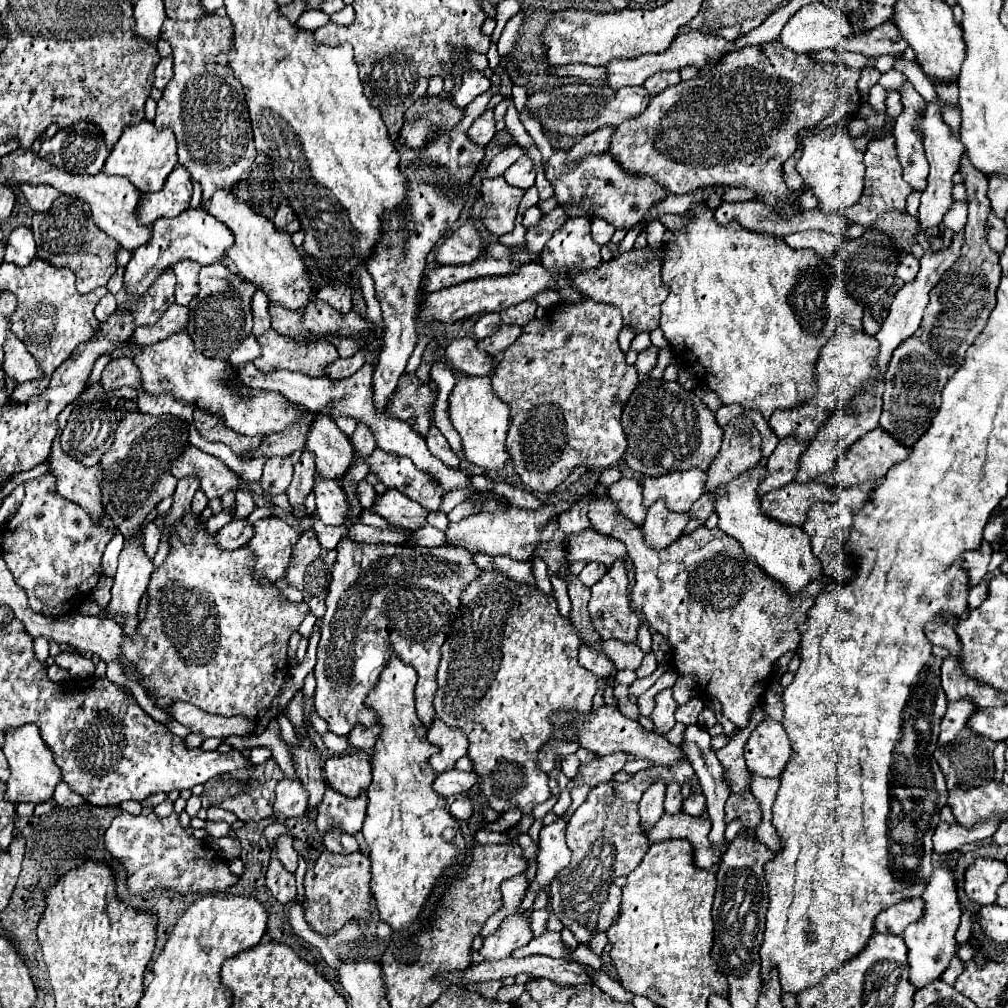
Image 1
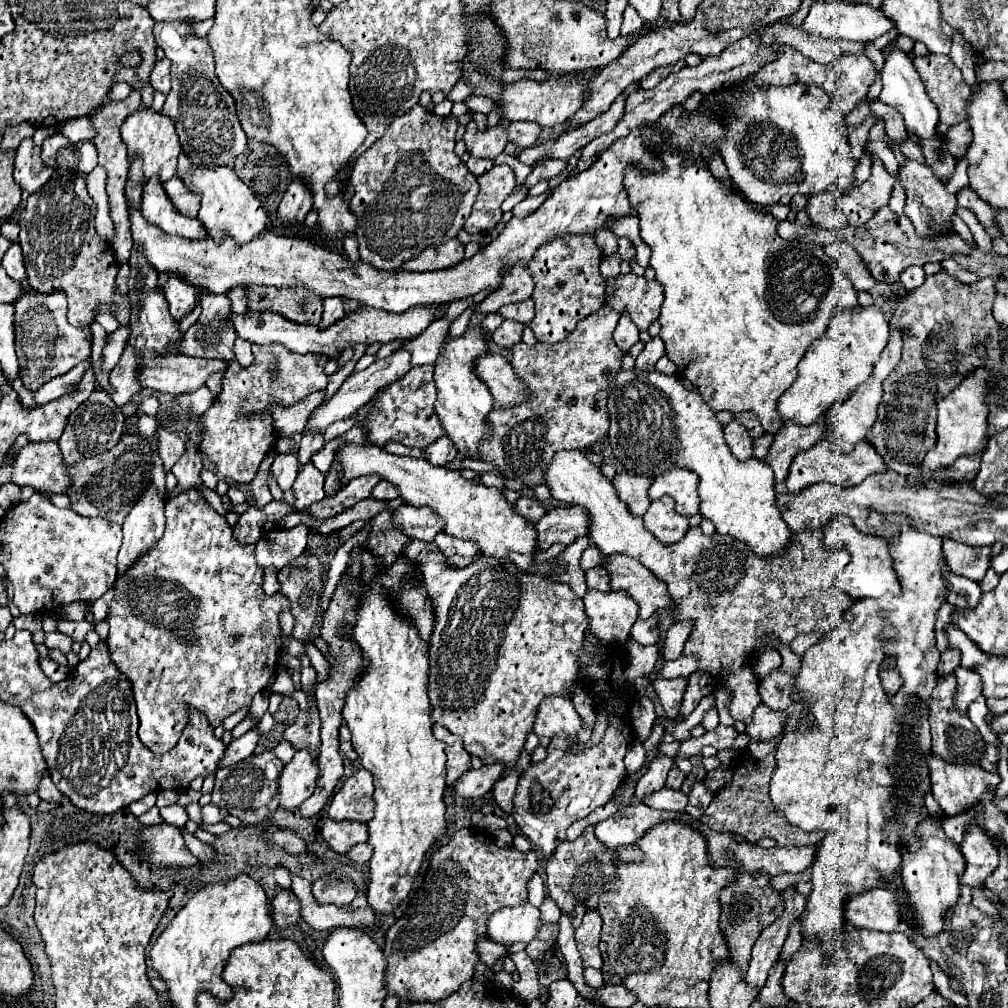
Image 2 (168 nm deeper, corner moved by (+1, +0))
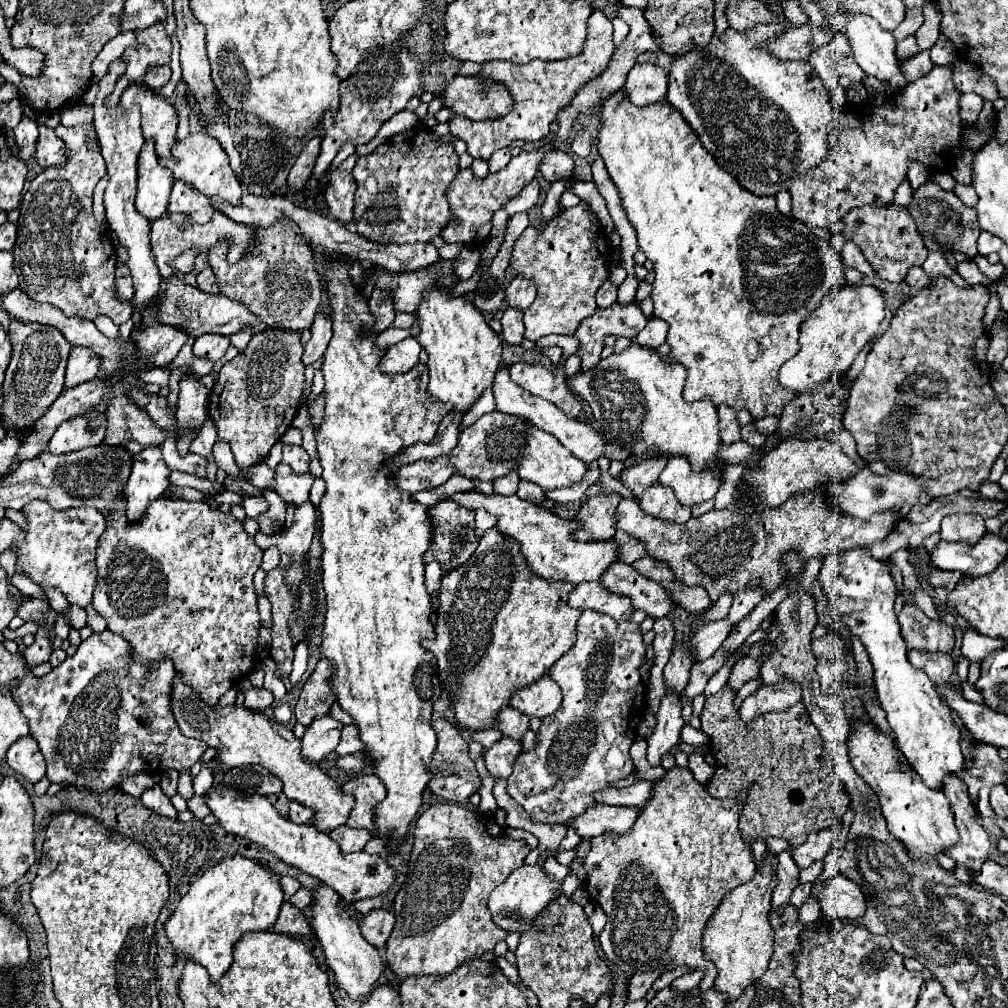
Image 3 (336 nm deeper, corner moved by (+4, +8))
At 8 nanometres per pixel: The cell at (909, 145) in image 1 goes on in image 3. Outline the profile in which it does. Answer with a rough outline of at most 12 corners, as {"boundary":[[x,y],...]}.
{"boundary":[[929,180],[905,210],[929,250],[975,258],[975,208]]}

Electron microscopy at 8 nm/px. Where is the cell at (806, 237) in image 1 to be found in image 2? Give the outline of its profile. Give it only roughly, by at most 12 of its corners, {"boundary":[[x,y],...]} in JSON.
{"boundary":[[848,242],[824,246],[826,254],[852,280],[870,290],[874,278],[862,256]]}

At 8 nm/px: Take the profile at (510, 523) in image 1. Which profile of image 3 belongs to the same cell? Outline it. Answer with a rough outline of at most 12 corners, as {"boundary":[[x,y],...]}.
{"boundary":[[617,494],[591,496],[577,508],[575,538],[611,540]]}

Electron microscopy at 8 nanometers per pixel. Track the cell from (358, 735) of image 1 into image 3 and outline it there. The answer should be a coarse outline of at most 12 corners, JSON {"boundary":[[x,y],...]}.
{"boundary":[[343,726],[339,756],[363,752],[357,726]]}

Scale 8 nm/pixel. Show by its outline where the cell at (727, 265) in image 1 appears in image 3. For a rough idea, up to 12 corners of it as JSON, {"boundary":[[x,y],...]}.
{"boundary":[[669,104],[599,154],[685,400],[777,416],[839,252]]}

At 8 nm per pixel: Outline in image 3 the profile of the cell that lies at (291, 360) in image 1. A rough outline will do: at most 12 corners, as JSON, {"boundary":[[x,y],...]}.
{"boundary":[[259,330],[209,394],[235,462],[261,462],[297,414],[301,334]]}

